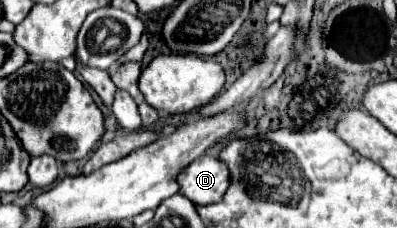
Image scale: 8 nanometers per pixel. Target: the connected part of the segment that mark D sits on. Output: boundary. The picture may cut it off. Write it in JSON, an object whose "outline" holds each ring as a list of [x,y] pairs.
{"outline":[[[200,156],[186,166],[176,180],[180,184],[180,194],[184,194],[196,206],[212,204],[228,190],[228,168],[224,168],[224,164],[212,156]]]}

